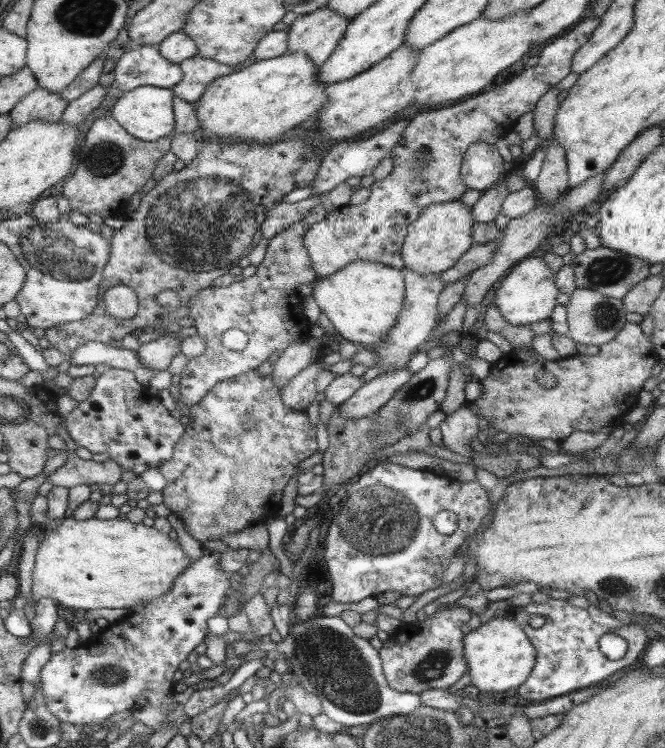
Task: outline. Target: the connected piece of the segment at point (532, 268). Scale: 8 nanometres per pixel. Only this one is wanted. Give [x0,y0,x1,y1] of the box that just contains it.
[493,258,556,326]

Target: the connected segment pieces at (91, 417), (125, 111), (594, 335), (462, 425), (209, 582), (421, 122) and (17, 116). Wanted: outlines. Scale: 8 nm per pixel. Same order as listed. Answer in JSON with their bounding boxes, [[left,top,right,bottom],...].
[[65,368,186,476],[112,87,175,142],[566,288,627,346],[440,406,478,457],[40,548,232,728],[306,19,600,279],[8,88,70,130]]

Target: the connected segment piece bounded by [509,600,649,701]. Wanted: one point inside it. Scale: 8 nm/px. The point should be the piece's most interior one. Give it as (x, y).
(570, 658)

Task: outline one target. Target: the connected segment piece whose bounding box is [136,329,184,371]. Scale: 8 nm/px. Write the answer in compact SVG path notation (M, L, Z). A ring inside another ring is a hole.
M176 329L177 334L162 336L155 341L150 341L141 345L136 350L140 362L144 368L152 370L164 370L170 366L172 359L182 352L182 334Z

